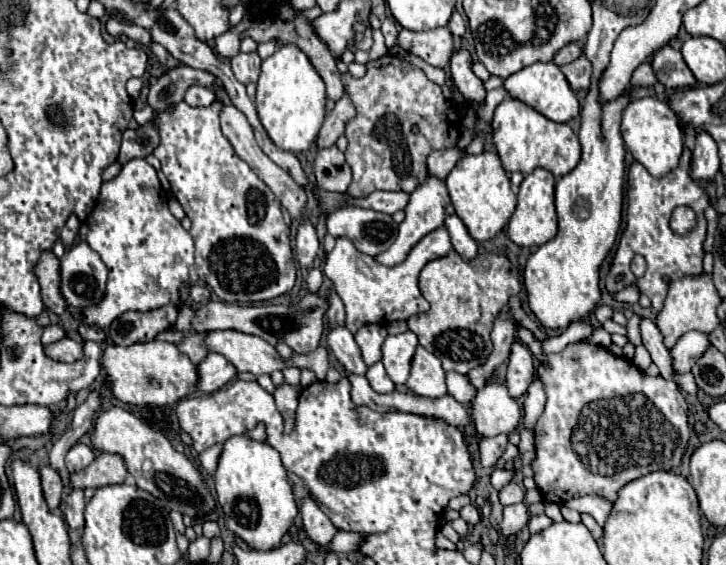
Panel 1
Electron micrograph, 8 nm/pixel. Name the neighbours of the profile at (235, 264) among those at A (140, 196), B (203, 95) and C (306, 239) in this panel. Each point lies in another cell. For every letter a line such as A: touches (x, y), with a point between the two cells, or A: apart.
A: touches (194, 255)
B: touches (198, 107)
C: touches (295, 259)

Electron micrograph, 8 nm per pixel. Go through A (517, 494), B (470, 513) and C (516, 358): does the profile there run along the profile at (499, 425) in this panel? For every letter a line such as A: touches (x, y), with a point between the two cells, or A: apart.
A: apart
B: apart
C: touches (508, 392)

